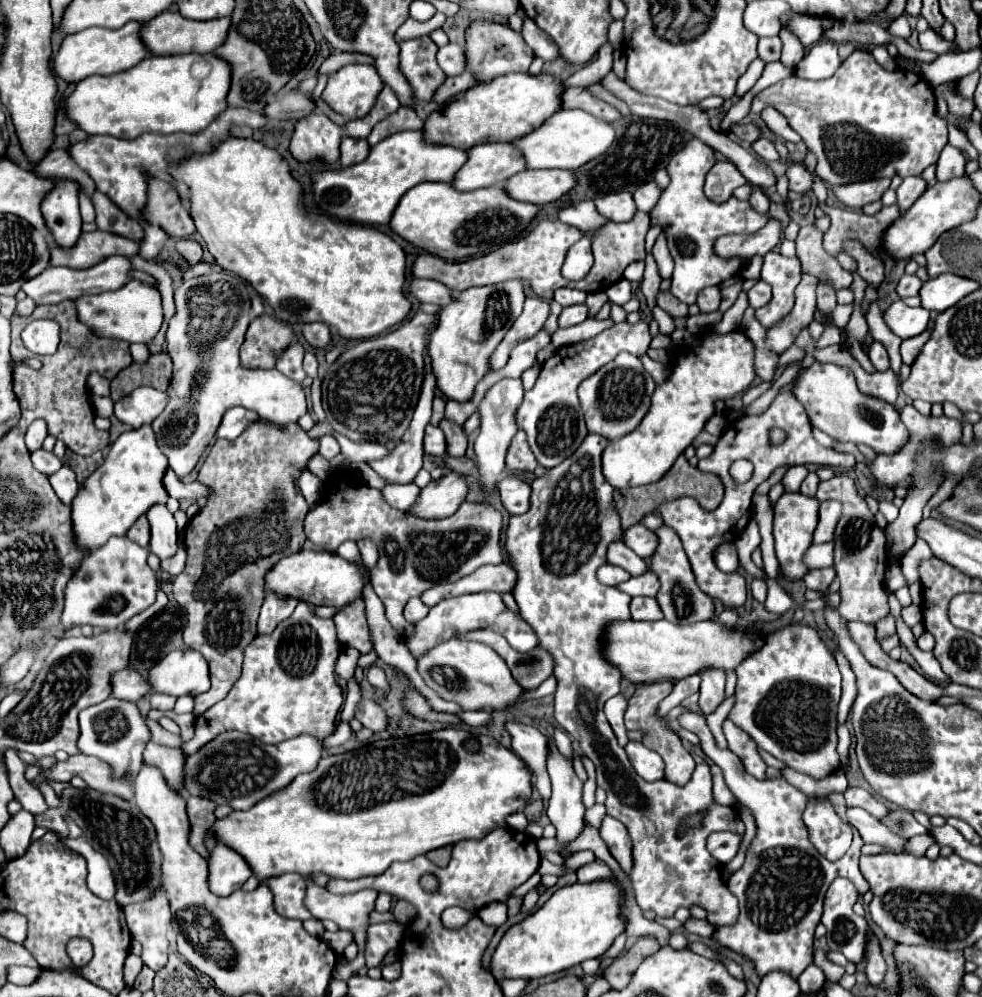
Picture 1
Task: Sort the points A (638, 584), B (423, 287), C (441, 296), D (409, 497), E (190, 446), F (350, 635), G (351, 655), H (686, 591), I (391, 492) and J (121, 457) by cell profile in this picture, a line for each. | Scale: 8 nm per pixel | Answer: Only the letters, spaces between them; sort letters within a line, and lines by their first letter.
A
B C
D I
E
F
G
H
J

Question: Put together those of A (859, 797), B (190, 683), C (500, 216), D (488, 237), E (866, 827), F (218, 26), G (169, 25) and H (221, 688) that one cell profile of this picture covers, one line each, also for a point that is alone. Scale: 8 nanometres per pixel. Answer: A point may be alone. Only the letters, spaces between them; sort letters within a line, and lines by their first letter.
A
B
C D
E
F G
H

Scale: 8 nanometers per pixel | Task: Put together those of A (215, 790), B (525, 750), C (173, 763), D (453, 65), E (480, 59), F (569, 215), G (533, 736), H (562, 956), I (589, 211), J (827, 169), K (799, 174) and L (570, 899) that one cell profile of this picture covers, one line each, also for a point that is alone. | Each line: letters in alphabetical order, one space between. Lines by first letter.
A
B G
C
D
E
F I
H L
J
K

